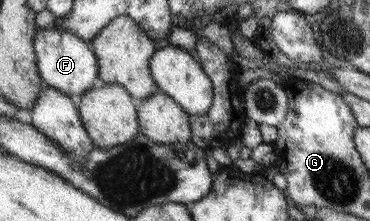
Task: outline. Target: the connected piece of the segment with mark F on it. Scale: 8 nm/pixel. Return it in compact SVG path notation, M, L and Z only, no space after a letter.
M54 24L39 28L34 35L39 75L44 84L68 96L82 95L98 84L99 61L95 51L91 49L90 42L84 42L73 32L68 32L62 26Z

